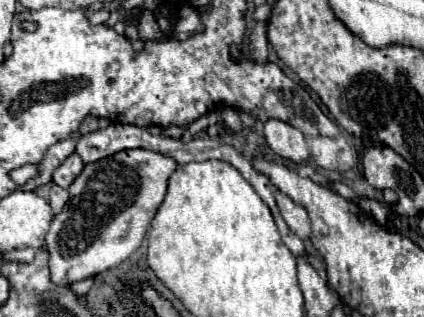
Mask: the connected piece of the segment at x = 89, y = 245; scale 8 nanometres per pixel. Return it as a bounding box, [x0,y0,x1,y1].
[46,149,178,285]

